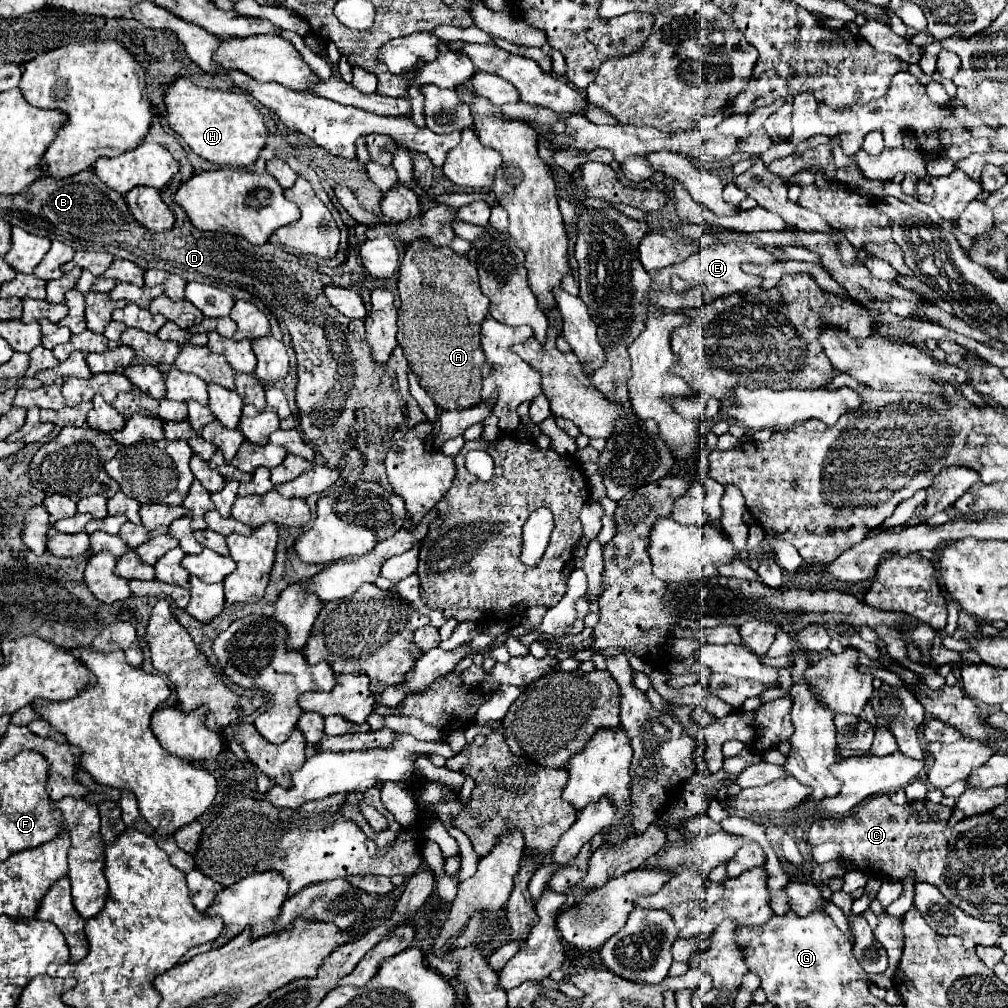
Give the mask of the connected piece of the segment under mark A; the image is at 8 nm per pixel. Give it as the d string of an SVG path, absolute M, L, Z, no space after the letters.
M416 238L406 248L398 274L398 344L404 350L410 370L420 386L442 410L462 410L482 402L482 366L486 356L480 348L480 326L488 314L488 298L478 286L478 272L472 262L448 246L434 246L428 240Z

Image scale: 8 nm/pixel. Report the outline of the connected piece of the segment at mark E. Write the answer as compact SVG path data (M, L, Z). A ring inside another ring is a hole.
M744 236L730 238L730 242L724 242L724 244L718 244L718 246L700 248L698 254L692 254L688 260L684 260L680 264L674 264L670 268L662 268L662 270L658 270L654 274L652 286L660 288L658 306L672 308L672 310L678 310L678 308L698 308L698 306L704 306L708 302L714 302L718 296L726 296L726 294L742 292L742 290L748 290L748 288L754 288L754 286L762 286L762 278L760 276L754 276L754 274L748 274L748 272L742 270L742 264L746 264L746 262L766 266L766 264L778 262L778 258L772 256L766 248L756 246L754 242L746 240ZM672 274L678 274L680 278L690 282L690 290L686 294L680 296L680 294L674 294L668 288Z

